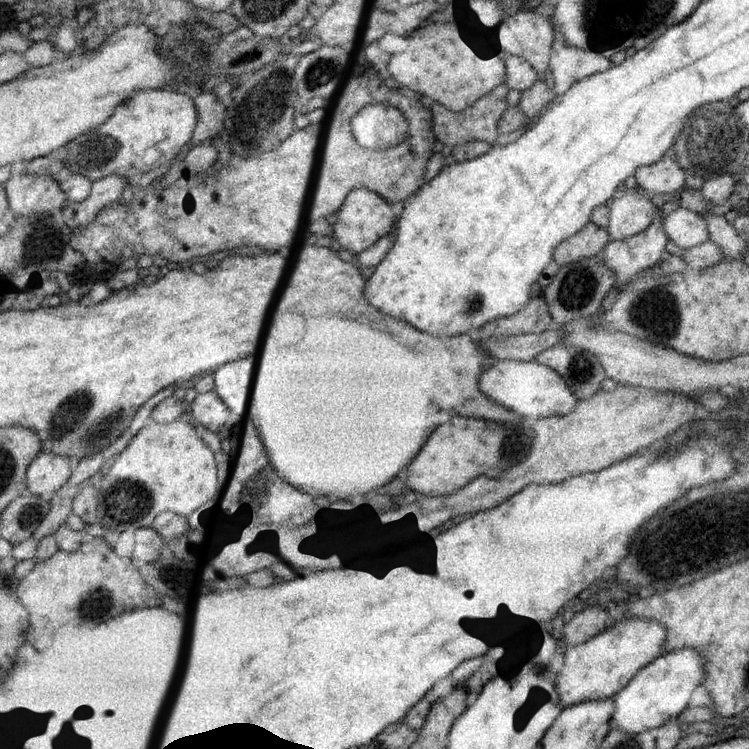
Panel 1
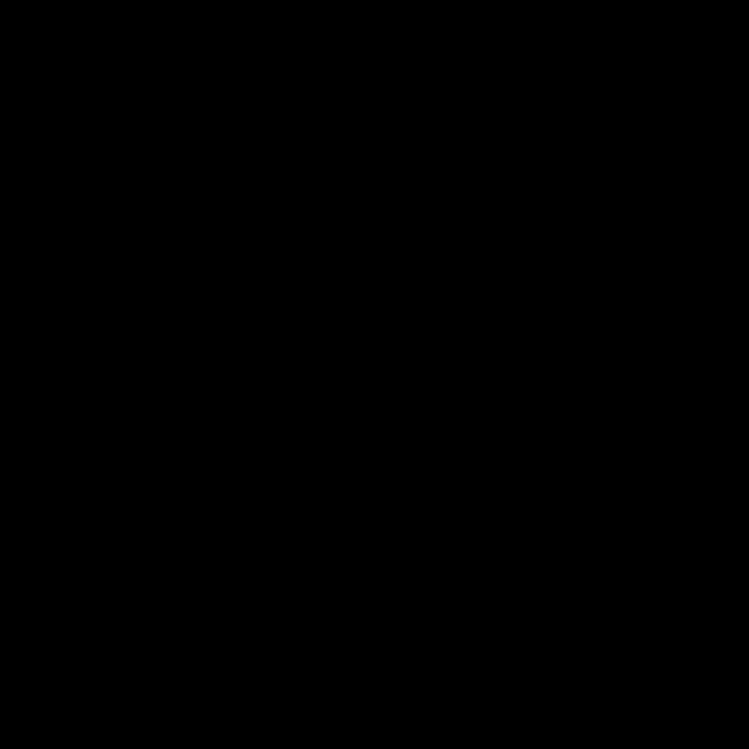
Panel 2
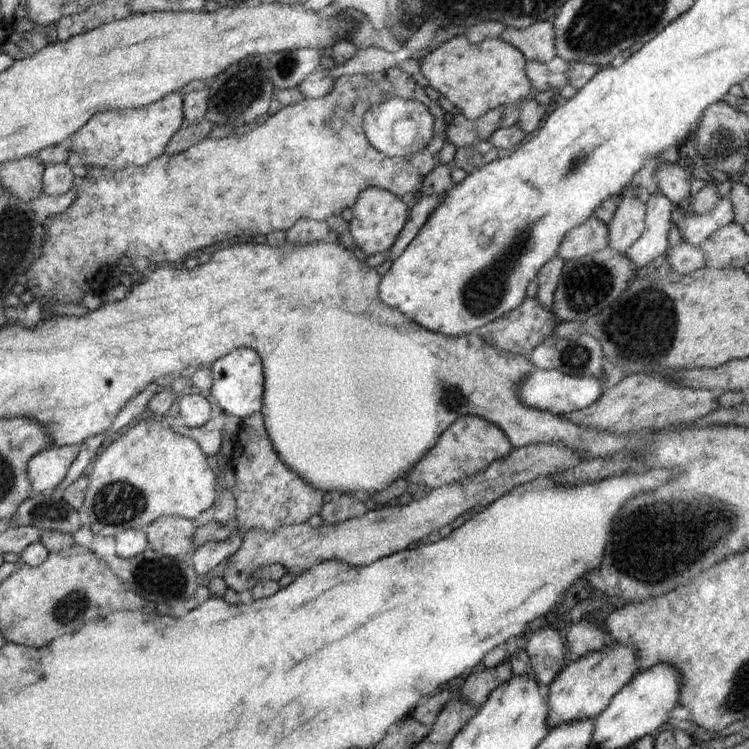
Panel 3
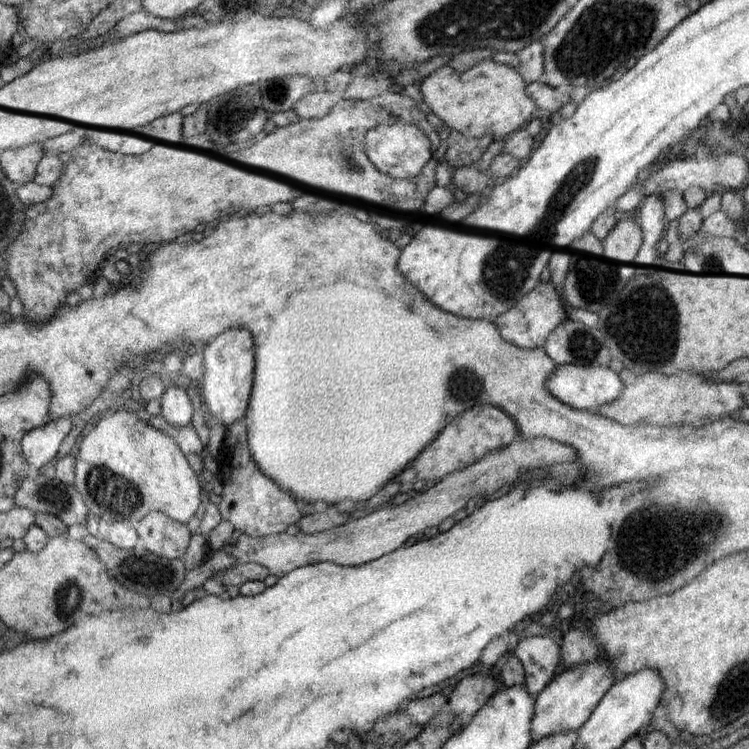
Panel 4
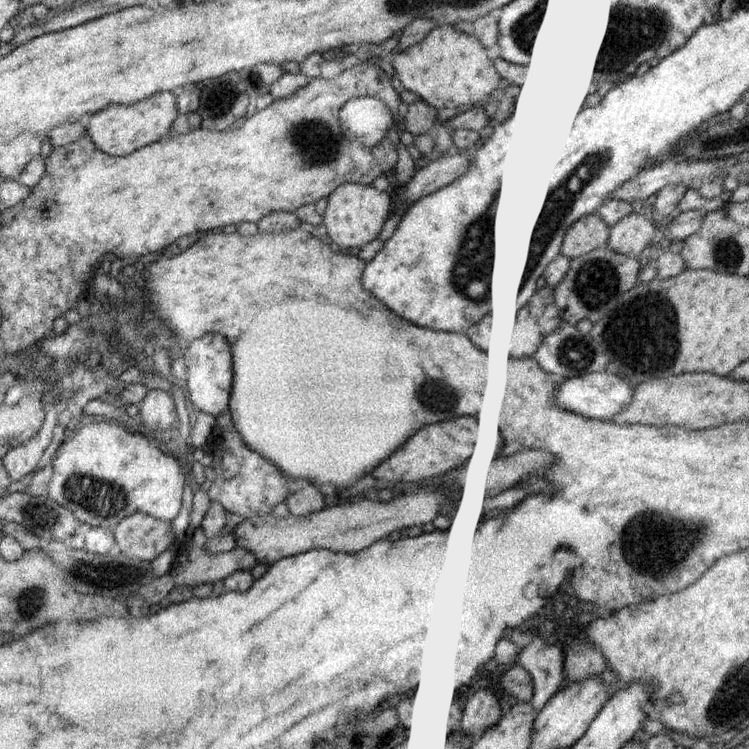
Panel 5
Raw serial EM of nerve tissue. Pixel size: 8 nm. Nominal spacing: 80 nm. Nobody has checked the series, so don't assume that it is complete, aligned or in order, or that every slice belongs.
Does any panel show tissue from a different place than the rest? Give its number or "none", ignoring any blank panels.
none

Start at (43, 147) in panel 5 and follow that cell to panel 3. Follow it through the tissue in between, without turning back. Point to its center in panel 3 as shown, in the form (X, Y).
(26, 178)

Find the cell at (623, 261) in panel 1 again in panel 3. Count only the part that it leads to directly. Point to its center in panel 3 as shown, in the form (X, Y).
(654, 242)

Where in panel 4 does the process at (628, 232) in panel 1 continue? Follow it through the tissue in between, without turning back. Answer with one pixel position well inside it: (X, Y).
(623, 243)

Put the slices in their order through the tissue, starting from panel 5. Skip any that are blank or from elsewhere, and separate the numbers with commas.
5, 4, 3, 1

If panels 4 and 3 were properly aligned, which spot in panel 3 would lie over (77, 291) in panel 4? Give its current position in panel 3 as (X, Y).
(86, 309)

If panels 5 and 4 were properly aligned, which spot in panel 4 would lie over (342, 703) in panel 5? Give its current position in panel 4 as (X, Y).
(352, 701)

